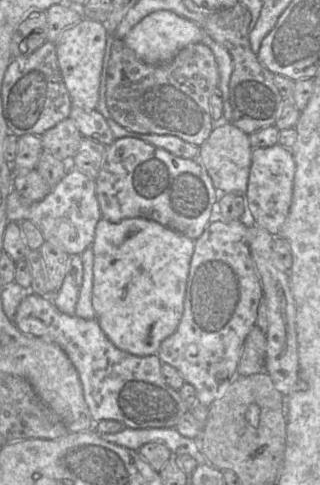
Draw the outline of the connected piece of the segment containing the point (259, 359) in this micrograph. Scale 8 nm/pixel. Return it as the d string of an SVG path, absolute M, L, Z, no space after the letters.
M255 324L245 339L236 375L249 376L264 371L265 357L265 332Z

